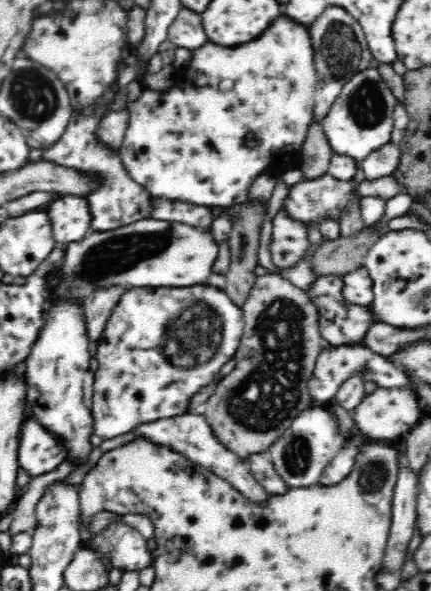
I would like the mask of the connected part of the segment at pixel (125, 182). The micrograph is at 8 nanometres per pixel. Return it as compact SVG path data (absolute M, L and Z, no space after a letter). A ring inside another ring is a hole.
M115 83L106 99L99 103L97 107L93 107L93 111L85 111L85 113L73 111L70 124L67 125L67 129L65 129L61 139L50 149L42 150L42 159L46 161L65 165L65 167L73 167L78 170L87 170L87 172L94 173L94 175L97 172L101 174L101 189L99 191L95 190L86 196L87 200L89 200L91 216L93 216L91 227L98 232L119 229L126 225L131 225L135 221L149 219L151 218L151 213L155 211L155 200L153 200L152 195L126 174L118 154L108 151L108 149L105 149L96 141L96 129L104 117L105 111L107 111L105 107L109 103L114 102L118 92L119 85Z

